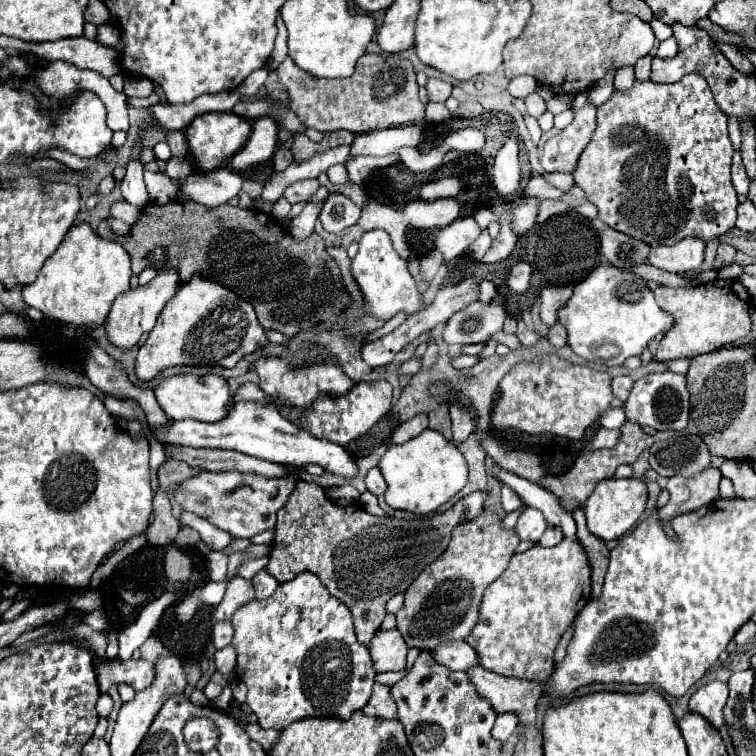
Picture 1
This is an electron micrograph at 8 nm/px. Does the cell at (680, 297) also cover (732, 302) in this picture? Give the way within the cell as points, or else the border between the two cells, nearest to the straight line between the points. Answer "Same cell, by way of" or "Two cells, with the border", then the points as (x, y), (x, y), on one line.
Same cell, by way of (706, 303)

